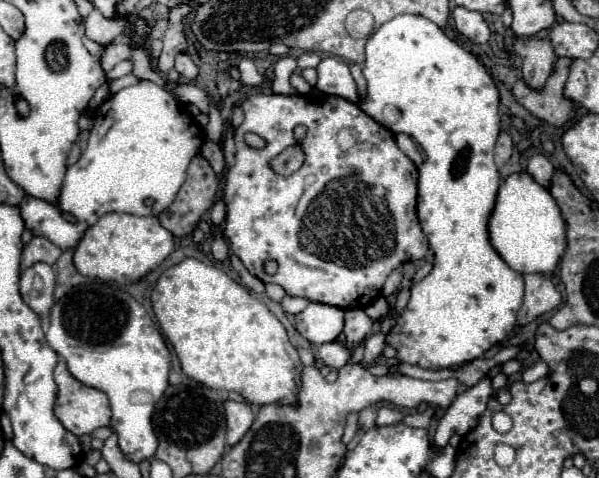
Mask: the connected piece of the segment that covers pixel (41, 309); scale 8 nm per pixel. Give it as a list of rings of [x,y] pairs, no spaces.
[[[31,265],[31,269],[25,269],[21,275],[21,297],[23,301],[37,313],[45,315],[49,313],[55,289],[55,271],[51,265]]]

